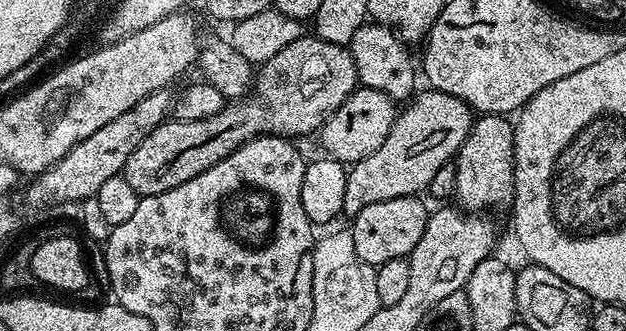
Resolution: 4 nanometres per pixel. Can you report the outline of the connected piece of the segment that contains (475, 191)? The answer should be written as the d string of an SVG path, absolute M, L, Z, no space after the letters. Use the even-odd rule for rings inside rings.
M481 115L474 118L469 136L455 156L457 168L453 193L456 202L469 213L485 213L488 212L485 211L488 207L497 207L500 203L508 204L513 198L514 161L513 123L503 115Z

